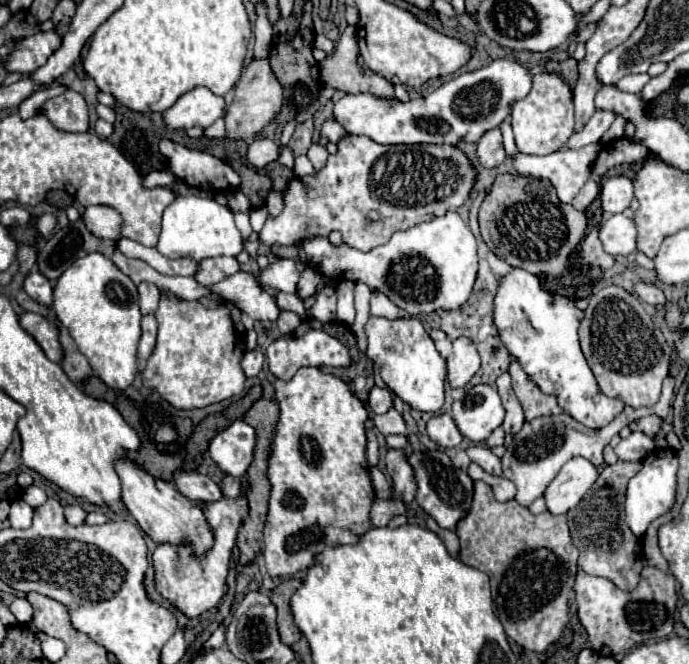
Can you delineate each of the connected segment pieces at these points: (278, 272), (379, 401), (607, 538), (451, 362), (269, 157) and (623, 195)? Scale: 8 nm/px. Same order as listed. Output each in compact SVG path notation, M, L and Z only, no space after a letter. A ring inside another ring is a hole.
M278 258L276 262L270 262L266 268L260 268L254 278L258 278L258 284L262 288L274 288L278 292L294 292L300 272L296 270L294 260L290 258Z
M372 388L370 398L368 398L368 406L374 414L384 414L392 406L392 394L382 388Z
M618 460L616 464L612 466L606 466L598 480L594 482L594 486L586 492L586 496L582 498L582 502L574 508L574 510L568 510L568 526L570 526L570 536L572 536L572 542L574 546L578 548L580 552L580 558L578 558L578 568L588 572L588 574L594 574L594 576L600 576L600 578L608 578L610 582L614 582L620 590L634 590L638 586L638 580L640 580L640 572L644 568L644 556L642 556L642 546L640 546L640 540L630 532L630 528L626 526L624 522L624 496L626 496L626 484L628 480L642 468L640 462L622 462Z
M456 338L452 342L452 354L446 358L448 366L448 382L452 388L464 388L470 378L480 368L480 356L476 352L474 342L470 338Z
M250 140L248 142L248 162L256 168L264 168L268 162L278 158L278 144L274 140Z
M628 176L608 178L608 180L602 184L600 200L602 200L604 212L608 212L608 214L624 212L624 210L630 206L630 202L634 200L632 180L630 180Z

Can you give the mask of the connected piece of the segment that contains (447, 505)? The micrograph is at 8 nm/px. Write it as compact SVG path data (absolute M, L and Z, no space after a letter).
M426 450L426 452L412 452L408 454L408 462L414 470L414 478L416 478L416 502L418 506L430 514L440 528L448 528L454 530L456 522L468 512L470 502L472 502L472 480L470 476L460 470L454 468L448 454L444 450Z

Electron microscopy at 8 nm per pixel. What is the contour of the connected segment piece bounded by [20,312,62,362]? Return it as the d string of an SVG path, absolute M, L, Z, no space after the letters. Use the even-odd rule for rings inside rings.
M24 312L20 316L20 326L40 344L44 354L52 362L62 362L62 346L58 342L58 328L50 318L34 312Z

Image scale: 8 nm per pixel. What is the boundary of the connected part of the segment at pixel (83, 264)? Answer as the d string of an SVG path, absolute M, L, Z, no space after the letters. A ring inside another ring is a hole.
M98 252L76 260L54 286L54 314L88 358L94 374L114 390L126 390L138 372L136 346L140 340L140 308L136 284L114 262Z

